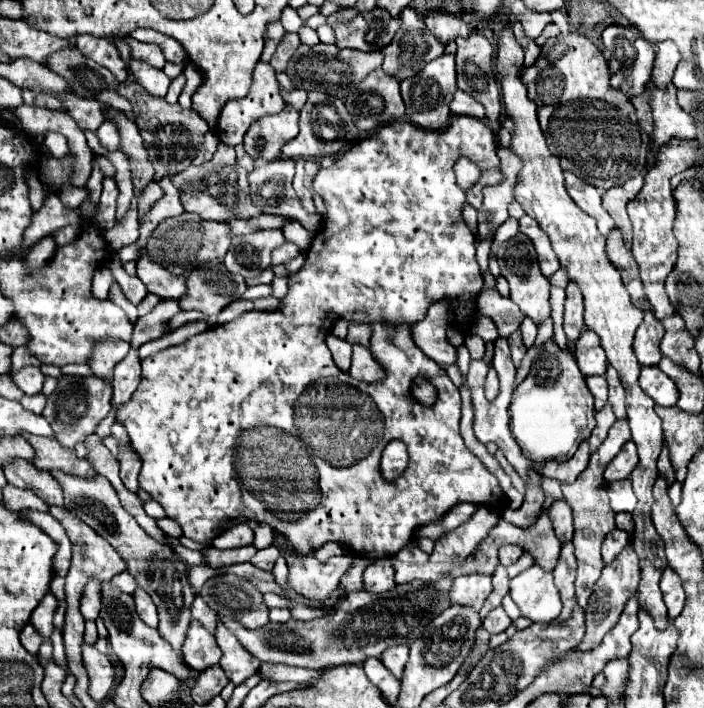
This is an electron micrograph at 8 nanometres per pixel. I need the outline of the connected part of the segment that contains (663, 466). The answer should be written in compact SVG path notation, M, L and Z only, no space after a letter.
M665 442L657 461L657 467L659 474L662 474L670 484L676 480L676 478L674 478L674 470L672 470L672 466L670 466L669 449Z

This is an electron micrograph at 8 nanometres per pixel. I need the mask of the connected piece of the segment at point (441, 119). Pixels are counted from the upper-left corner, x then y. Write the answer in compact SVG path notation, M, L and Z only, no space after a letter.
M442 54L434 62L428 62L418 76L406 78L400 82L402 100L406 104L406 116L410 122L424 130L444 130L446 124L452 120L450 100L456 92L456 70L454 70L454 56Z

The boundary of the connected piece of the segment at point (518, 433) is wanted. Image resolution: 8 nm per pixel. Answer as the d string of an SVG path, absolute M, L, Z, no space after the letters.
M548 340L538 358L534 360L530 374L516 386L510 412L510 430L524 456L530 460L566 460L578 444L586 440L596 426L594 422L594 398L586 388L584 376L576 366L570 350L560 350L554 340Z

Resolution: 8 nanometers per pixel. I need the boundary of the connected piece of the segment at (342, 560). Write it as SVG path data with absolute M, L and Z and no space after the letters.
M288 556L290 574L288 582L294 590L314 602L324 602L338 588L342 576L348 572L354 556L334 556L326 562L320 562L316 556Z

